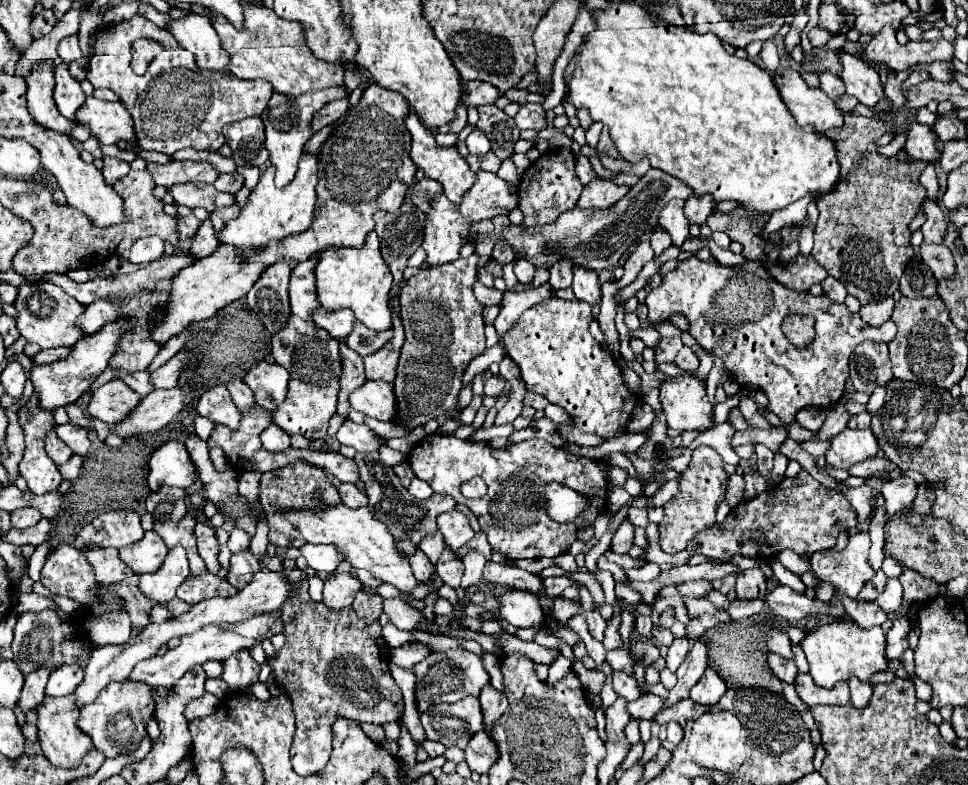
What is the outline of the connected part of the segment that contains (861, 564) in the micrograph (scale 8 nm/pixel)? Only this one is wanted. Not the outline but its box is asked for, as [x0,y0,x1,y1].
[809,532,877,596]

